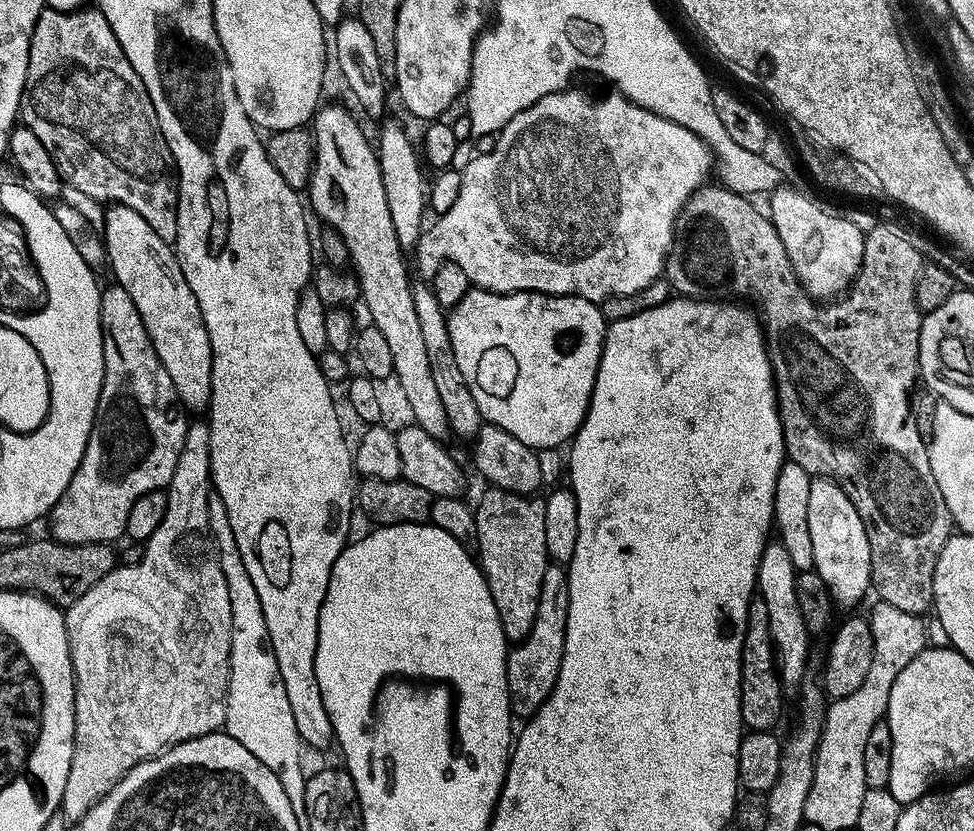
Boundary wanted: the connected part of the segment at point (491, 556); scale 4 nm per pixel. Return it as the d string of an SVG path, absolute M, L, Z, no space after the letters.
M493 488L487 491L475 509L478 562L502 619L503 633L510 644L521 644L528 640L537 622L542 583L550 567L546 550L546 502L538 496L516 495Z

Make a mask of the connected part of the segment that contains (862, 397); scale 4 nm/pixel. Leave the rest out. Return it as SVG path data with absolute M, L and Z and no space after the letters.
M705 186L696 191L690 198L690 202L682 210L682 214L678 218L676 223L676 238L678 243L672 247L672 252L668 256L668 267L666 269L666 279L672 286L673 293L677 297L687 298L690 300L711 300L713 302L748 302L744 300L753 300L757 304L755 307L758 309L759 315L763 317L762 324L766 329L766 339L768 347L770 349L770 355L772 358L772 372L776 375L776 397L780 402L780 417L784 422L784 451L787 459L793 464L802 466L802 470L809 472L814 478L823 478L826 480L833 480L838 486L842 486L842 490L846 494L846 498L850 498L850 502L854 502L854 510L858 510L858 514L862 518L862 522L866 526L866 538L870 538L870 550L872 551L872 588L874 592L880 595L879 599L885 604L896 607L897 610L903 610L906 614L914 614L915 616L924 618L933 611L936 599L934 598L934 570L938 570L938 558L942 558L942 550L946 550L946 542L954 534L954 525L952 523L952 515L950 514L950 506L946 506L946 498L942 498L942 490L938 490L938 478L934 478L934 466L930 466L930 454L928 453L930 444L924 436L920 433L920 424L916 421L916 416L912 413L912 391L916 388L916 380L921 379L920 375L920 331L924 325L924 316L921 313L919 300L916 297L916 291L919 289L920 279L926 267L926 260L922 253L916 249L916 244L899 228L896 224L884 224L884 222L877 223L876 228L867 233L864 241L864 265L862 270L858 274L858 278L852 283L851 288L848 289L846 295L843 298L837 299L835 302L828 302L821 306L813 297L809 296L808 291L804 289L804 285L800 282L800 276L796 272L796 267L792 264L790 254L786 250L786 246L782 246L782 238L778 238L778 230L773 226L771 219L767 215L764 216L755 208L753 201L746 196L740 196L737 192L732 192L726 187L717 186Z

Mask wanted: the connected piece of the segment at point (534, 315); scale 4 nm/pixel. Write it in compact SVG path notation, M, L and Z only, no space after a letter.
M472 290L465 300L450 312L448 317L448 329L450 330L450 342L454 342L454 355L458 358L458 367L462 369L462 378L466 378L466 386L470 386L470 394L474 394L474 402L478 402L478 410L482 410L485 421L491 427L506 430L506 434L514 434L514 438L518 438L518 442L522 442L526 446L537 450L545 450L544 448L560 448L564 443L567 445L569 441L579 432L583 426L585 418L588 416L588 407L592 405L592 391L596 385L598 378L598 370L600 369L600 359L604 353L604 340L608 336L609 321L604 319L604 314L599 304L591 304L589 300L583 300L577 296L541 296L538 292L513 292L511 294L501 294L498 292L485 292L483 290Z

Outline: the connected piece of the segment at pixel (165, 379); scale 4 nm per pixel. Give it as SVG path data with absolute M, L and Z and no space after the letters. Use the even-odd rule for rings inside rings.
M124 336L116 338L116 342L122 342L124 348L130 344L128 360L122 360L124 366L120 368L104 366L104 374L110 374L110 382L104 382L106 394L100 395L86 454L66 494L50 513L50 536L60 544L115 545L116 540L123 541L134 502L151 492L167 489L174 470L178 470L182 446L186 446L190 416L180 403L170 373L162 366L162 358L158 358L158 350L138 348L134 356L132 344L146 346L144 340L134 338L130 342L130 338ZM108 400L112 400L112 412L108 412Z

